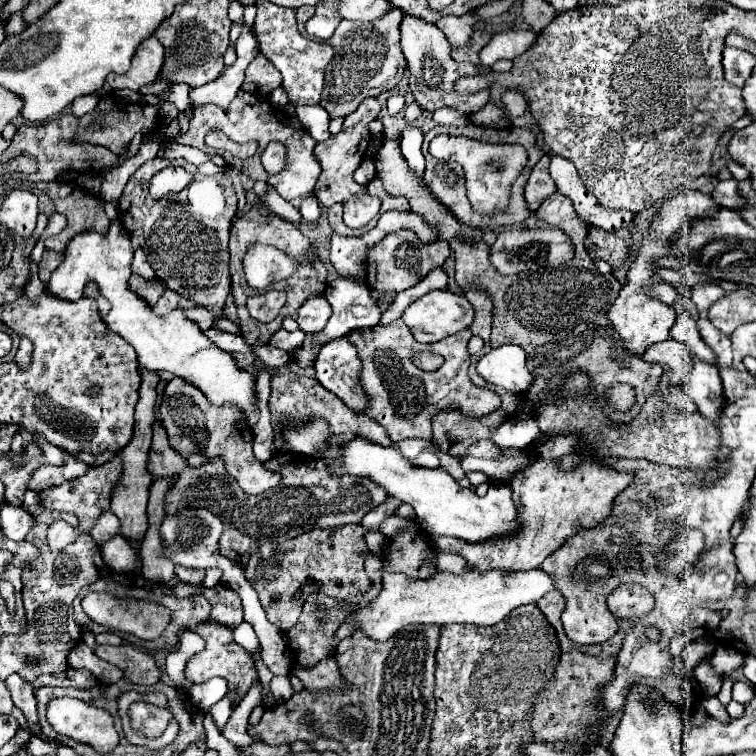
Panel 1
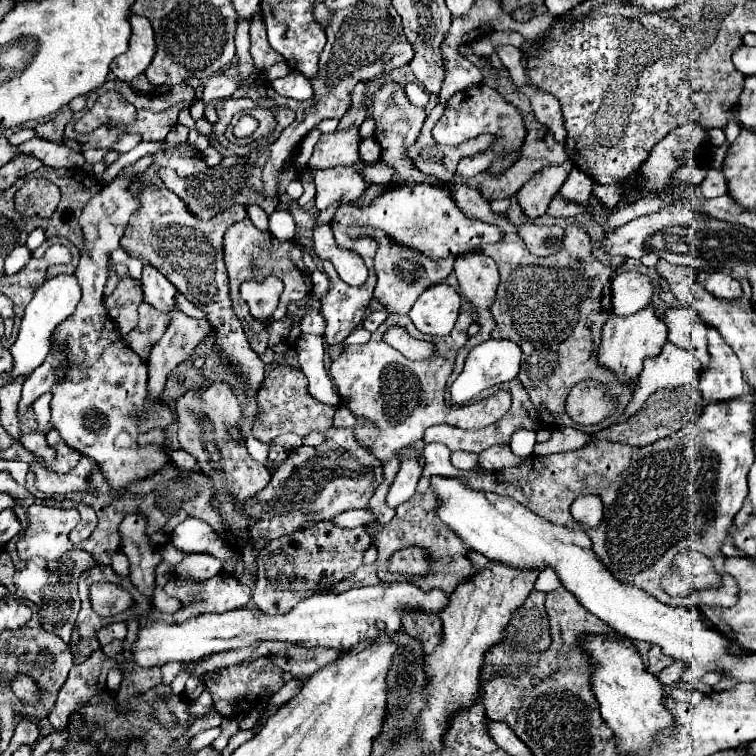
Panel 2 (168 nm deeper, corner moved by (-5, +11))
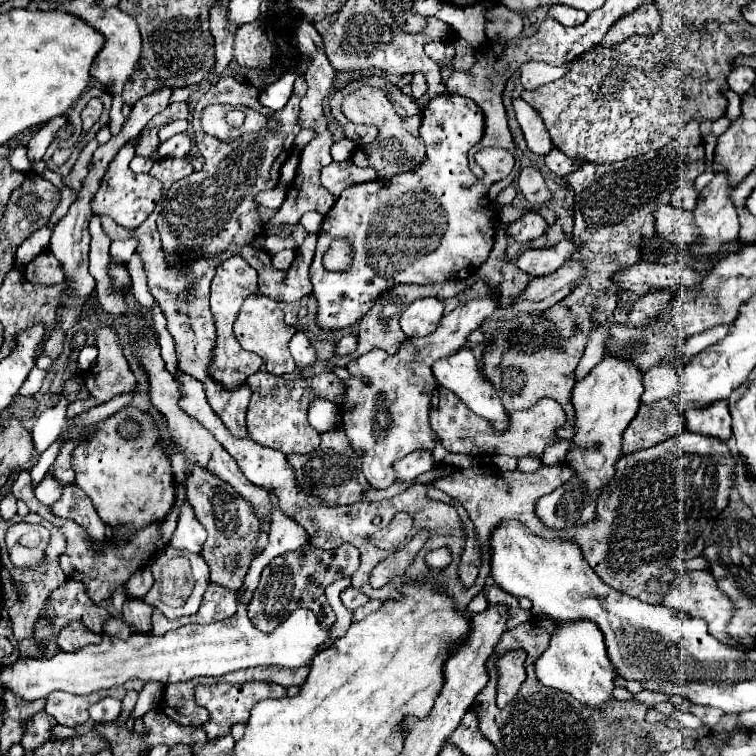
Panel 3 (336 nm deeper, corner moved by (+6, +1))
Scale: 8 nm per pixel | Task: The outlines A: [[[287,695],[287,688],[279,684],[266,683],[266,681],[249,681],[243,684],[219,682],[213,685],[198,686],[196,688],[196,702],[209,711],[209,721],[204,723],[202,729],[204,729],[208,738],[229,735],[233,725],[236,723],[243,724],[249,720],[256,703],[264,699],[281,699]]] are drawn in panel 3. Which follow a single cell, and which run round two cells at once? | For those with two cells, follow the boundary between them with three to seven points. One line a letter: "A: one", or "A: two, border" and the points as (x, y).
A: one

